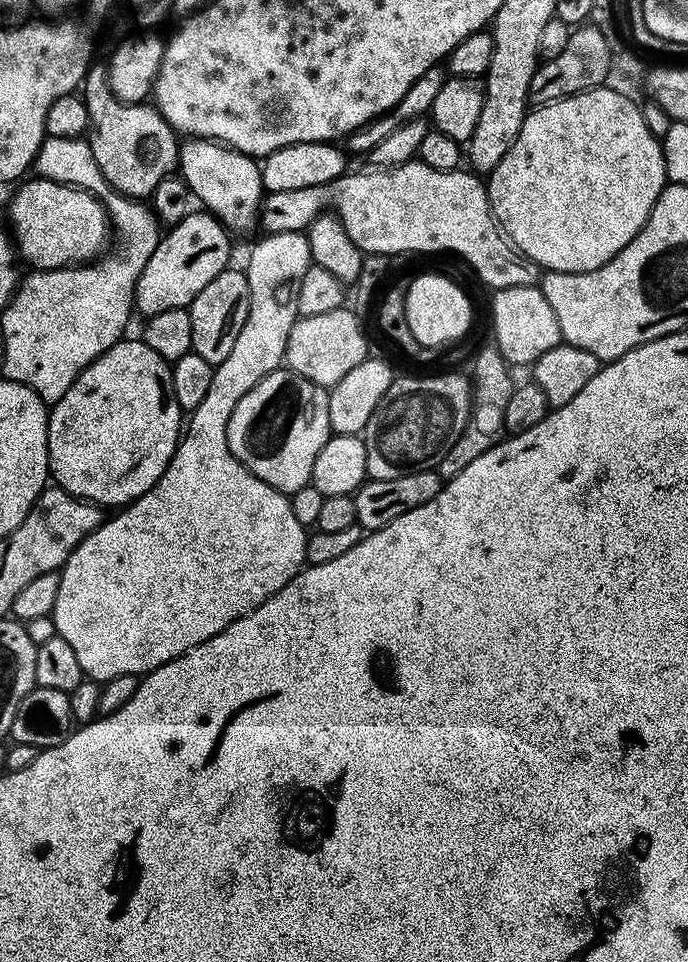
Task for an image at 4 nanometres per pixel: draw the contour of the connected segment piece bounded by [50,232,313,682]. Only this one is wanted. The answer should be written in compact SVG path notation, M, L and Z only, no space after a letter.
M304 232L264 234L261 237L261 240L253 246L252 253L248 256L248 265L246 265L248 281L250 282L250 310L246 322L242 322L242 330L239 332L237 340L234 341L230 354L226 354L226 358L221 364L213 367L214 379L210 382L202 402L187 417L180 443L177 444L162 478L158 478L156 485L150 490L146 490L146 494L142 494L131 504L121 507L113 515L117 515L113 520L112 517L105 519L100 527L95 528L72 551L70 558L64 563L60 572L58 598L54 602L54 610L50 617L52 627L55 635L66 638L66 642L70 642L70 647L74 649L74 654L78 658L78 666L82 666L85 677L97 682L103 682L122 674L147 674L158 666L186 654L186 650L214 638L214 634L226 630L226 626L230 626L238 618L250 614L258 606L262 606L262 602L266 602L276 592L280 592L282 586L286 586L300 573L301 568L305 567L306 561L309 559L309 557L307 558L308 536L304 533L307 532L306 525L294 518L294 512L290 510L289 497L285 493L274 490L266 482L262 482L262 478L258 478L246 465L238 462L238 458L234 458L228 445L228 423L230 422L230 414L234 414L234 406L238 406L238 402L242 402L242 398L246 398L246 394L250 394L250 390L254 390L254 386L258 386L258 382L262 382L262 378L266 378L271 372L277 371L285 363L290 330L295 326L298 319L298 302L296 299L298 298L299 286L302 283L303 275L313 265L308 238Z

